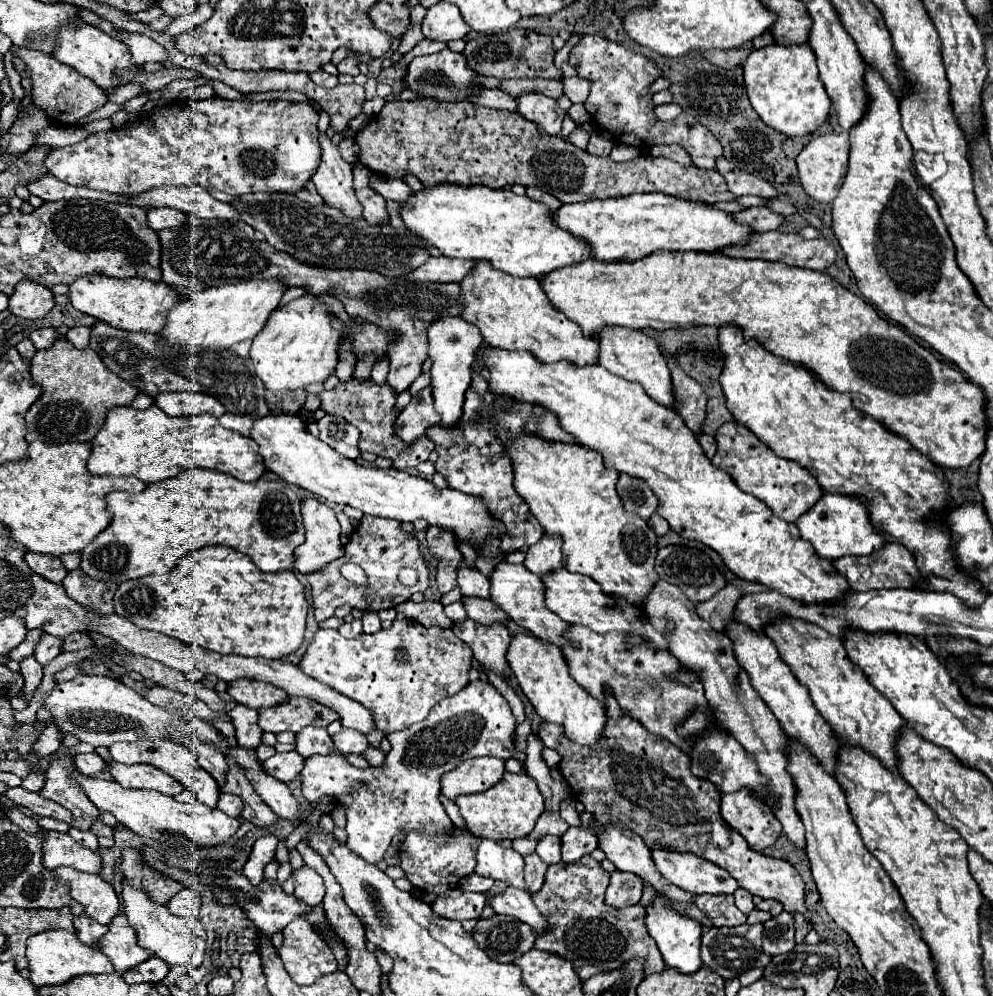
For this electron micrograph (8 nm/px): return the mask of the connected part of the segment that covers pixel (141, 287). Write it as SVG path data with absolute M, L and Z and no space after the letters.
M82 276L70 286L70 302L76 310L94 316L106 322L112 328L130 330L130 332L152 332L158 334L168 312L180 302L180 294L174 286L152 282L146 278L106 278L106 276Z

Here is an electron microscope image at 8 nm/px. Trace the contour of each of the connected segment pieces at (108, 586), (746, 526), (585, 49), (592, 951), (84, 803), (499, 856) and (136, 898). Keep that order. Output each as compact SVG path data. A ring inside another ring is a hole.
M70 570L68 576L64 578L64 590L66 594L76 600L78 604L82 604L84 608L90 608L96 614L108 616L114 614L114 592L116 592L118 584L114 582L98 582L88 578L82 570Z
M488 346L488 350L480 348L476 358L484 364L484 370L480 374L488 380L494 394L508 394L520 402L532 402L548 408L550 412L558 414L560 426L566 432L574 434L582 446L602 454L606 468L614 468L618 472L646 480L660 500L656 512L670 524L670 528L682 538L702 542L716 550L722 556L724 564L738 578L764 584L770 590L778 590L782 592L782 596L800 600L804 604L836 604L844 598L844 592L850 592L848 580L844 580L844 576L836 572L830 560L816 556L812 544L800 538L796 524L780 520L764 502L740 492L730 476L724 470L716 468L704 456L696 434L686 428L682 416L670 408L662 408L660 404L656 404L640 384L620 380L598 364L584 368L576 368L564 360L558 364L540 364L530 352L508 352Z
M582 36L580 44L570 54L570 64L576 68L580 78L590 82L590 94L584 102L588 114L600 126L600 130L608 132L614 138L614 142L630 144L636 148L678 144L690 154L694 166L716 168L716 158L722 156L722 146L712 136L712 132L702 126L694 116L680 114L676 120L670 122L656 120L653 94L650 92L652 82L662 76L656 62L616 42L610 42L604 36Z
M582 856L576 864L552 864L546 872L542 890L532 894L536 908L550 924L548 932L536 938L534 948L570 960L582 980L588 980L598 972L620 968L634 956L646 958L646 974L662 972L664 960L656 942L646 932L646 910L638 904L620 910L606 906L604 892L608 880L610 874L592 856Z
M72 756L54 758L54 764L50 764L46 770L46 784L40 794L68 808L74 814L72 826L80 830L90 830L92 822L98 818L98 808L88 800L88 796L84 796L84 792L80 792L80 788L76 788L76 780L68 776L68 772L76 768L72 760Z
M482 838L476 858L478 858L478 864L474 870L476 874L492 880L502 880L512 888L526 890L524 858L516 850L502 848L498 842Z
M128 880L122 882L122 900L124 900L124 912L128 916L130 926L138 934L138 944L142 948L152 950L158 958L162 958L166 964L176 966L176 964L188 964L194 950L196 950L196 936L188 928L184 918L178 918L168 912L164 904L152 902L144 890L138 890L128 884Z

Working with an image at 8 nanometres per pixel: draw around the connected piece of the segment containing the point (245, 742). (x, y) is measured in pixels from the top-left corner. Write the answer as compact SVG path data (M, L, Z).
M234 706L228 716L232 718L232 724L236 728L236 740L244 748L258 748L262 728L258 726L258 712L244 706Z

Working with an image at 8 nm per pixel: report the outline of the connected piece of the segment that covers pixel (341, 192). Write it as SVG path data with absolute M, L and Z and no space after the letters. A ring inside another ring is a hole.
M320 134L318 140L322 146L322 162L312 176L316 190L326 204L342 210L350 218L360 218L362 206L352 188L352 164L342 160L338 146L334 146L326 134Z

